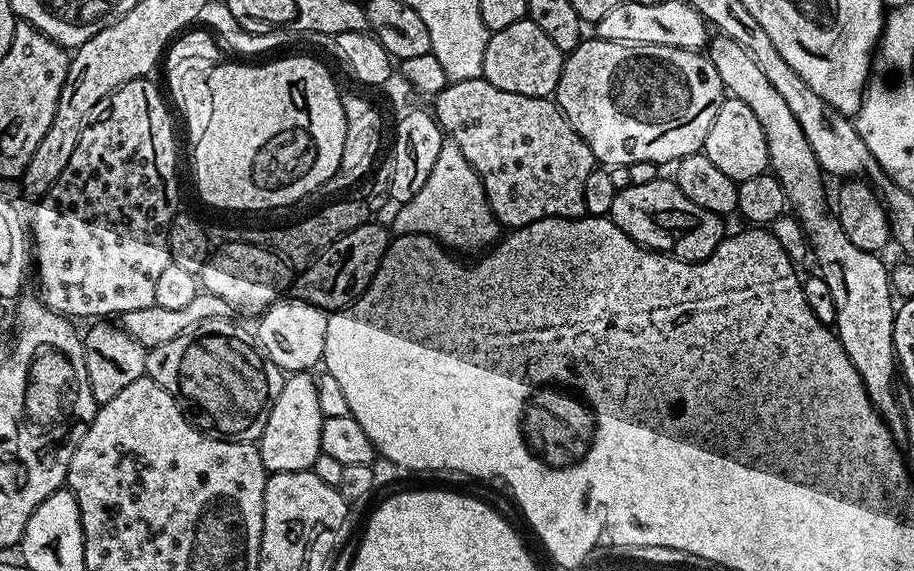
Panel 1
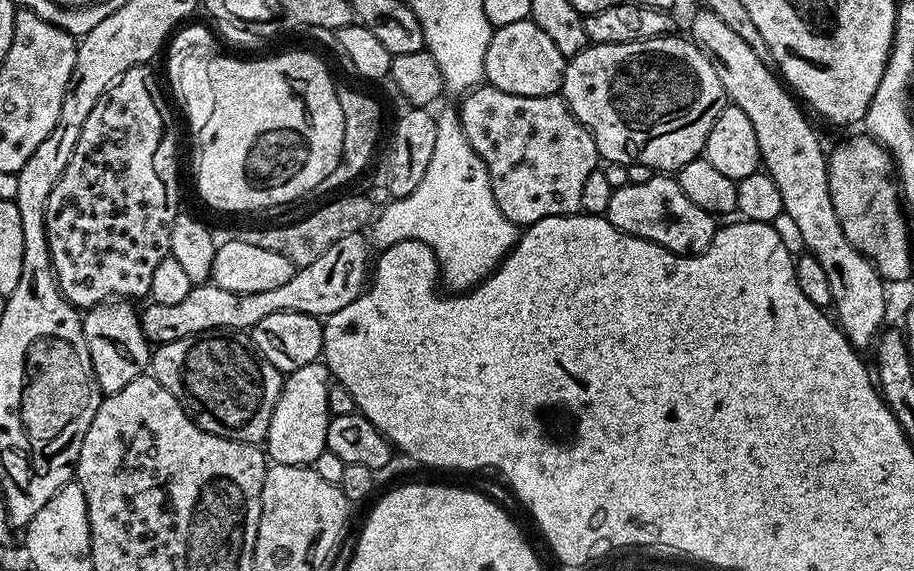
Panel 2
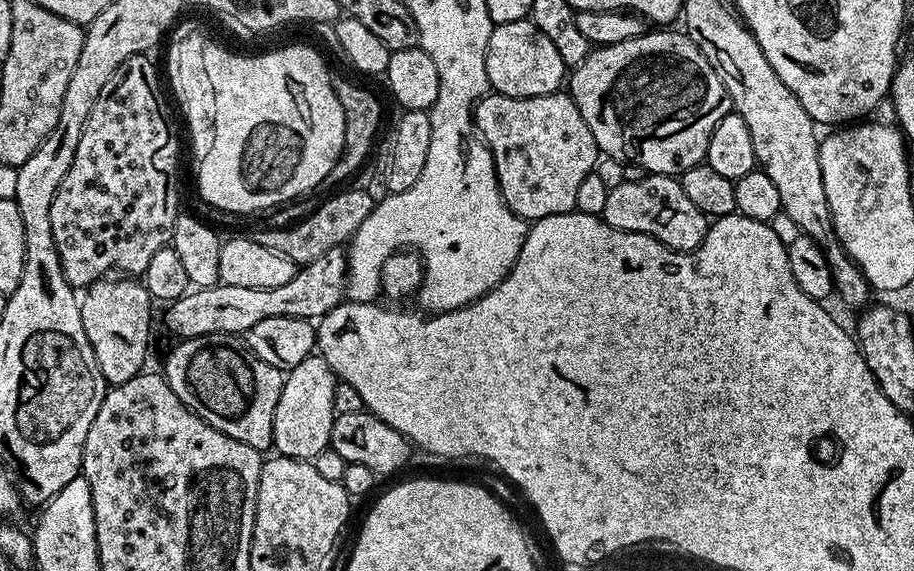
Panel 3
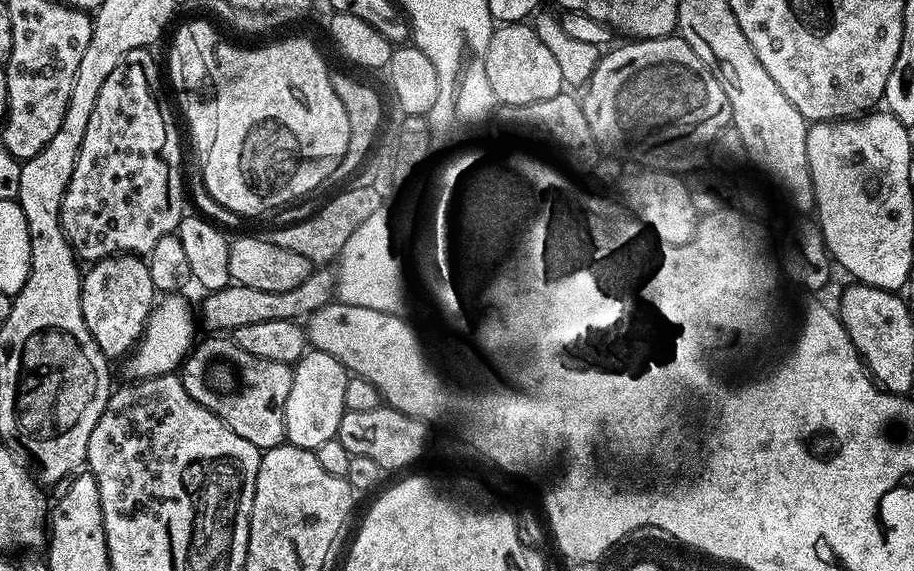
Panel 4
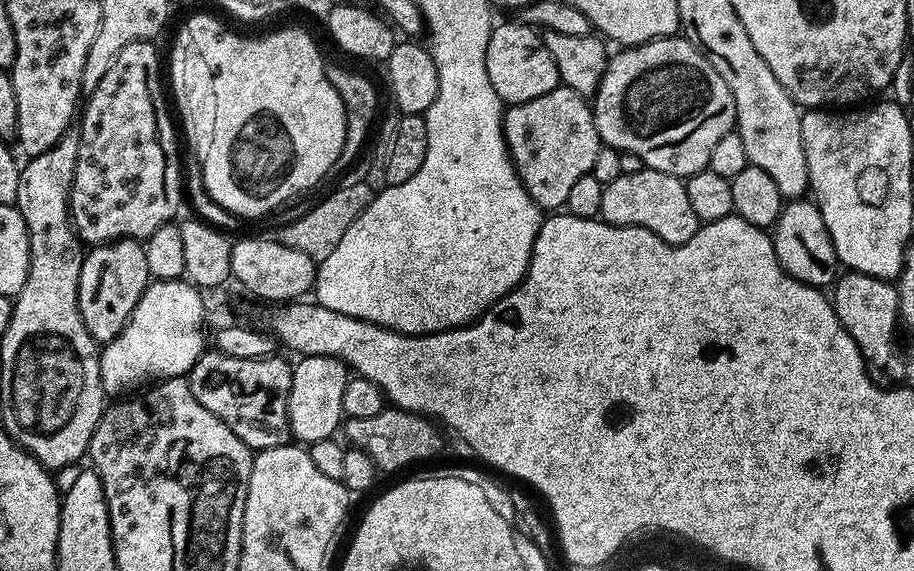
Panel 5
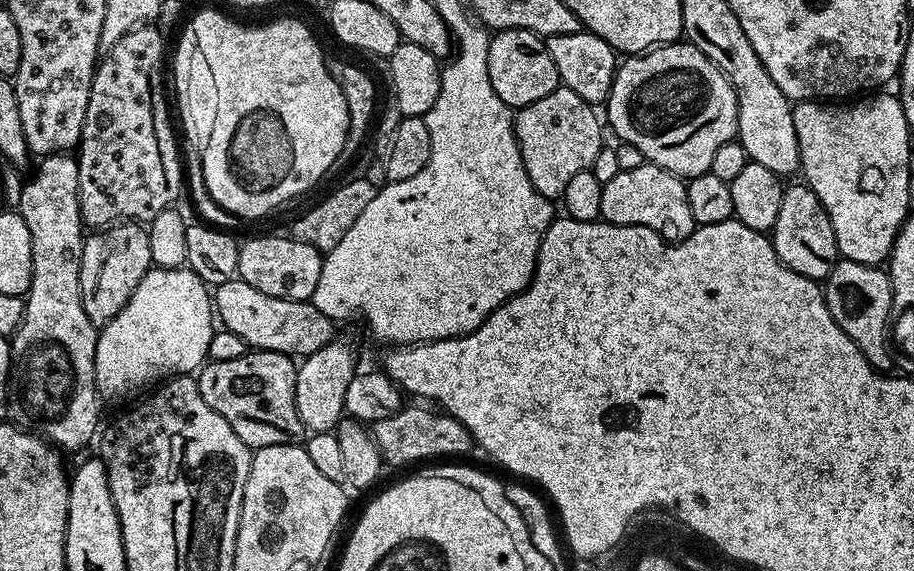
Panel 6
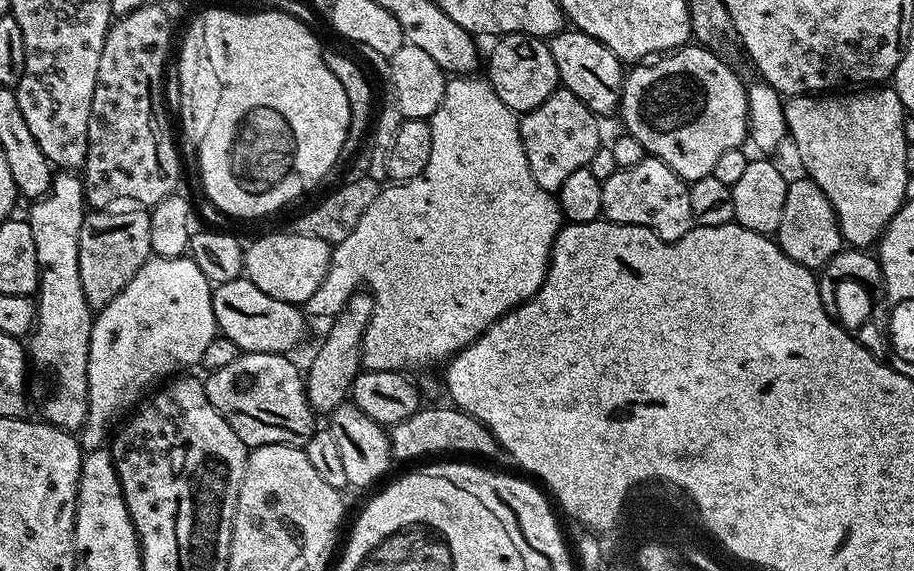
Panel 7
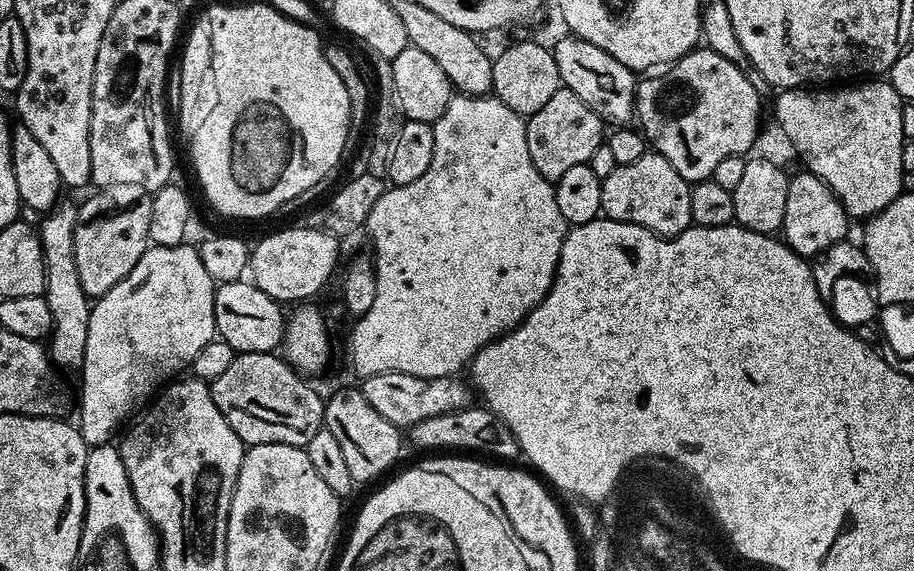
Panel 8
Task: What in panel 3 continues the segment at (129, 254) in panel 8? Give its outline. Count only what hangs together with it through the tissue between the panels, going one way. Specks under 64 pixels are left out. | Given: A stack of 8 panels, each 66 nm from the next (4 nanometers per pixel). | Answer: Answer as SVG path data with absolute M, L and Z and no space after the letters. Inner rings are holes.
M136 278L97 280L83 293L80 300L82 330L86 330L86 338L90 338L98 366L109 385L121 384L145 371L144 359L148 356L148 339L152 336L152 307L152 295Z

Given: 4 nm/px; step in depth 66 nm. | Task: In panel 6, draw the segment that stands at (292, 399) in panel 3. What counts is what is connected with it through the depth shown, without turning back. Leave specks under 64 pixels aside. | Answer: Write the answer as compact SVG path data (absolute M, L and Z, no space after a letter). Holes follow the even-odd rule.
M340 338L333 340L322 350L303 357L296 369L296 409L309 433L330 432L345 415L344 403L350 382L358 375L356 352Z

